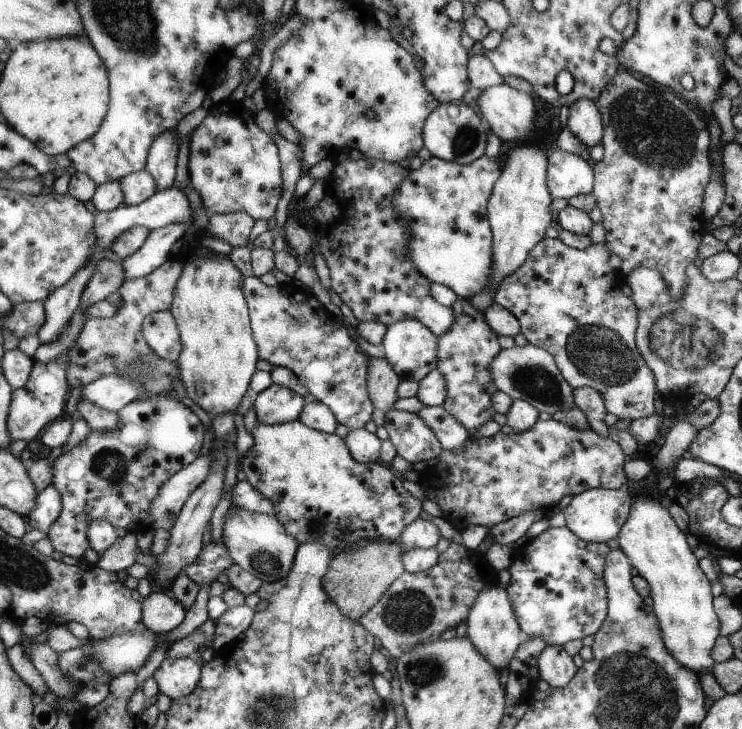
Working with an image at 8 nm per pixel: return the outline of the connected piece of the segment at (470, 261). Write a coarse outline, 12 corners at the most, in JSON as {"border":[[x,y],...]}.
{"border":[[432,156],[393,198],[406,254],[471,299],[493,265],[504,160]]}

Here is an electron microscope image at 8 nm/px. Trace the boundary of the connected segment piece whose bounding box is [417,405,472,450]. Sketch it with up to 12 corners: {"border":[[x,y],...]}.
{"border":[[442,405],[417,414],[436,432],[443,449],[456,449],[472,437]]}

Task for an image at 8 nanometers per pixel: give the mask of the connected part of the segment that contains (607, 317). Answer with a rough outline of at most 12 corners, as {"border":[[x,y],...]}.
{"border":[[545,238],[494,302],[573,389],[654,415],[606,243]]}

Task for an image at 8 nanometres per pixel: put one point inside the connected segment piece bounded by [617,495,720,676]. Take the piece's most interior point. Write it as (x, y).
(657, 548)

